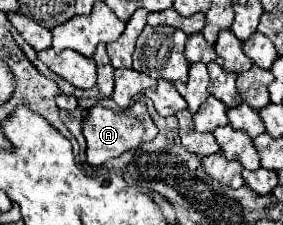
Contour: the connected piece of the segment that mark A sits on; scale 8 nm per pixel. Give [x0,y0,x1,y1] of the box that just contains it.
[83,101,157,167]

